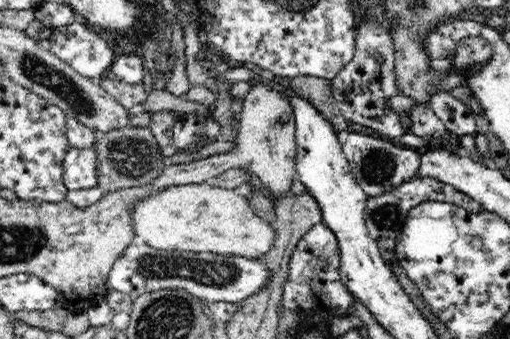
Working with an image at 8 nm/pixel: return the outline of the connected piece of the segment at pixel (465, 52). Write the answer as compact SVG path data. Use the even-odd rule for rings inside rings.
M467 36L455 46L450 72L462 70L475 63L486 63L493 54L492 44L482 36Z

